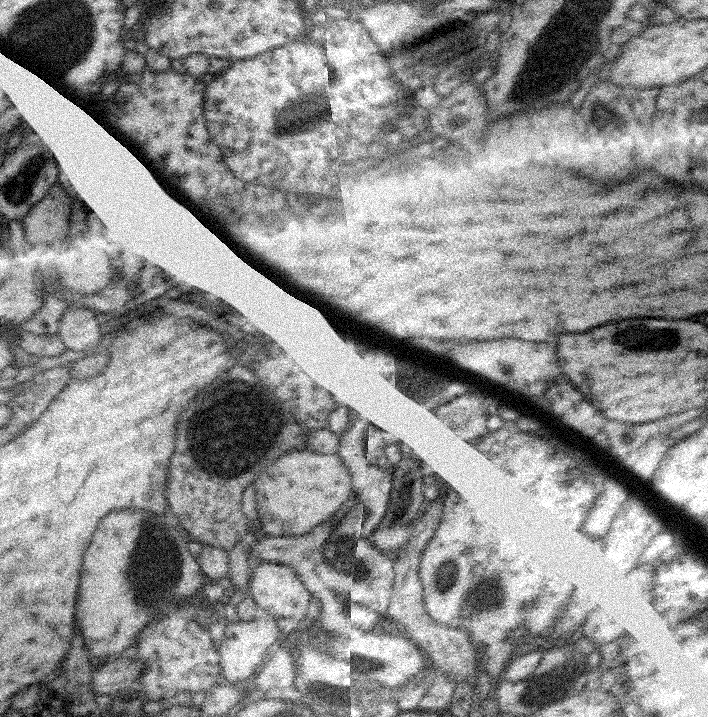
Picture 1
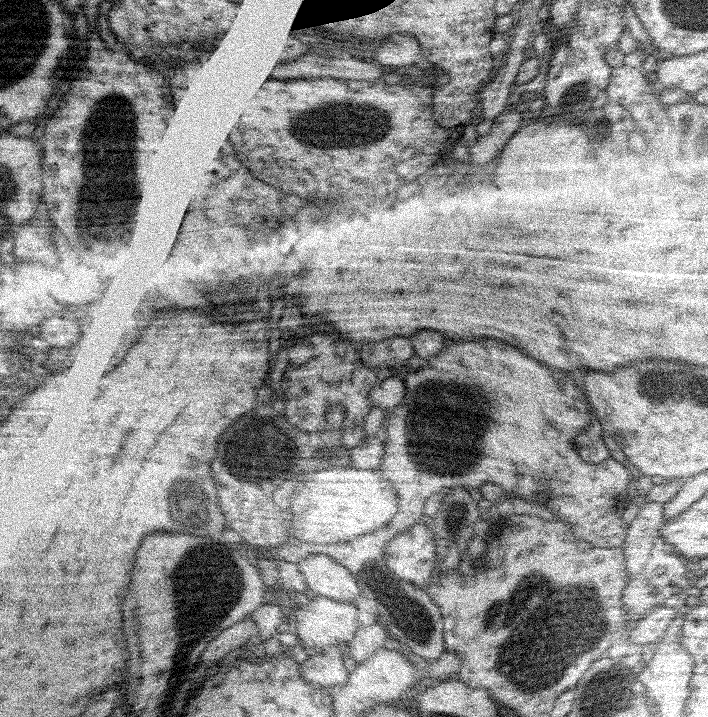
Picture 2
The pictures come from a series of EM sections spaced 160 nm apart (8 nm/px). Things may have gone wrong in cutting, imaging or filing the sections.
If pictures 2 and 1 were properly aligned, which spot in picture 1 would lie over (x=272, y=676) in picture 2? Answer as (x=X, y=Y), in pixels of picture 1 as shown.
(x=194, y=699)

